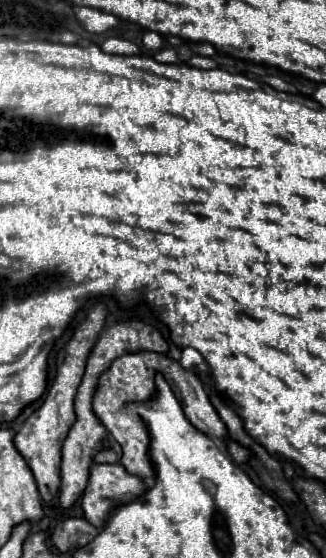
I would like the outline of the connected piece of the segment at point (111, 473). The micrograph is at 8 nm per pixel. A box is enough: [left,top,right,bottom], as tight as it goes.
[82,463,144,529]

